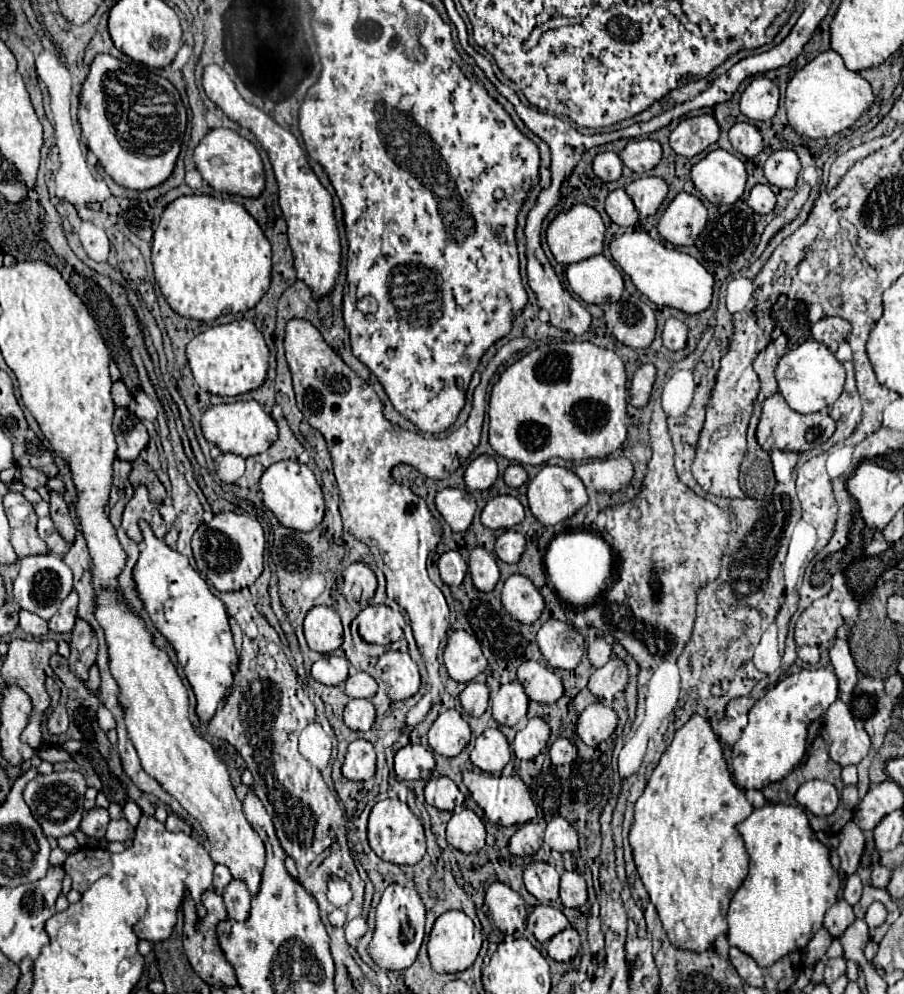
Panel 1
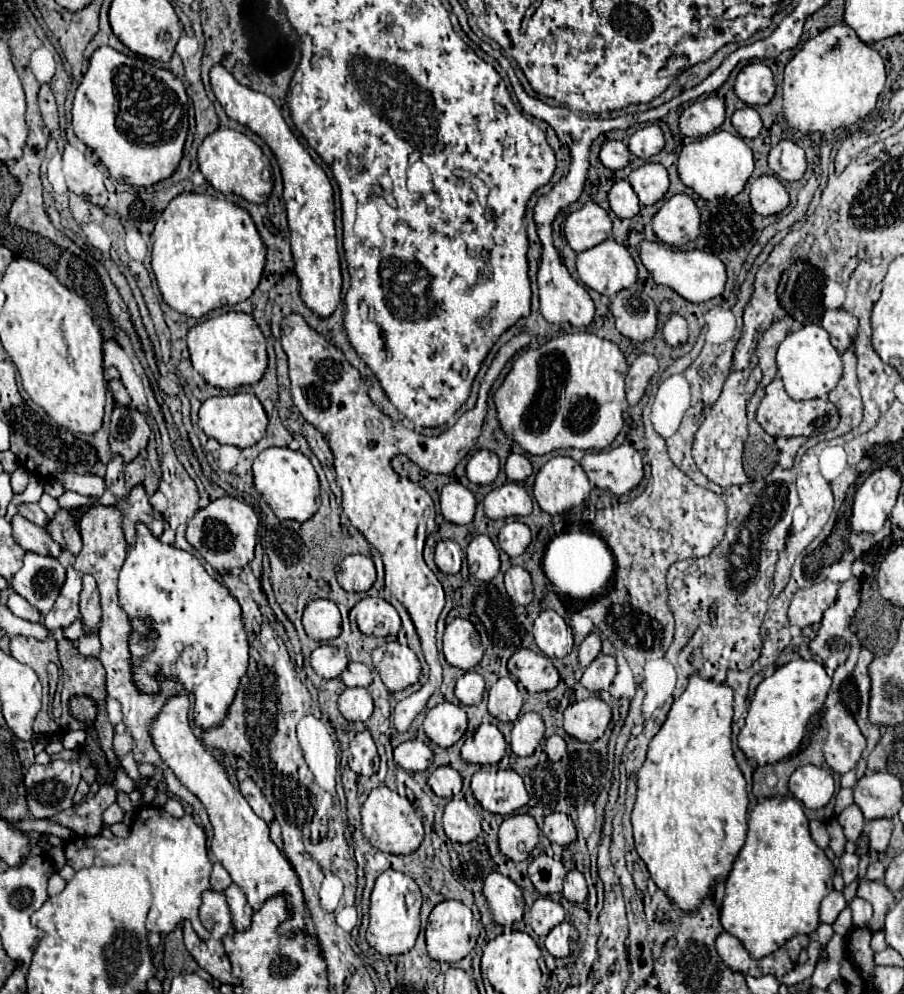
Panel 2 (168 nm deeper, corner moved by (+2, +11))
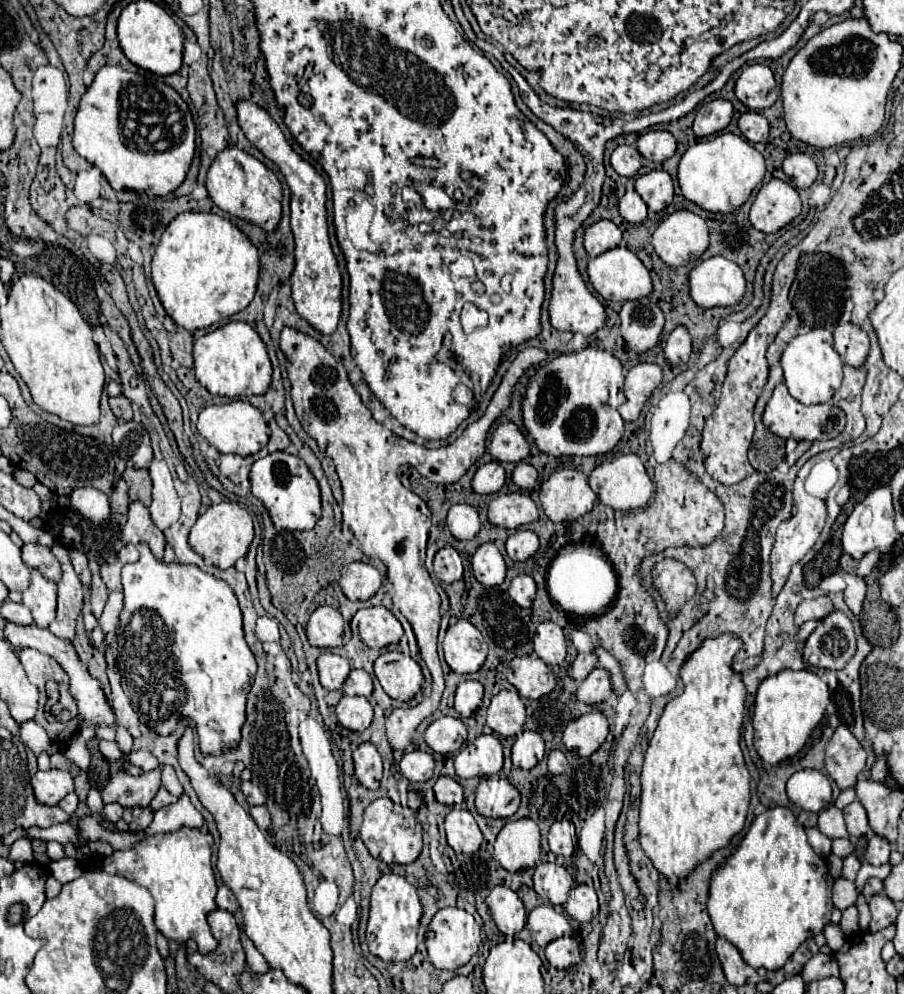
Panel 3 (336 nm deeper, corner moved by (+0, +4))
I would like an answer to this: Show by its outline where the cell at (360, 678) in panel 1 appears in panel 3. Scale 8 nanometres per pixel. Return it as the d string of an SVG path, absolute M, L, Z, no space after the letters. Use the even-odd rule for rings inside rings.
M351 669L347 681L343 683L343 693L345 695L363 695L363 697L369 697L373 693L371 675L365 673L363 669Z

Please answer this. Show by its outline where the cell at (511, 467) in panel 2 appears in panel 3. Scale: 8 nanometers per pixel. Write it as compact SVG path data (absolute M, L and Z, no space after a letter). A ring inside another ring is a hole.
M519 463L513 471L513 483L521 489L533 489L537 485L537 471L529 463Z

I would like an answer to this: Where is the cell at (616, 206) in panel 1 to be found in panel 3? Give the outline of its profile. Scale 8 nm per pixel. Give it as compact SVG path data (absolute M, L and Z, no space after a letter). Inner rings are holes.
M627 191L623 195L623 199L619 201L619 213L623 215L623 219L627 219L629 223L641 223L647 217L647 205L645 201L637 195L637 191Z

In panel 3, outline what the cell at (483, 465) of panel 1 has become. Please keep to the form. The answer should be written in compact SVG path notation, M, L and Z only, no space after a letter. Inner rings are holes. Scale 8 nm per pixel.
M497 461L481 465L473 477L473 489L475 493L481 495L497 493L503 485L505 485L505 469Z

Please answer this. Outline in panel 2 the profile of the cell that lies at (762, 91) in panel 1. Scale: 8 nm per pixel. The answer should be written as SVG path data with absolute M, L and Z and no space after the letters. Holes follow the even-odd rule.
M761 62L747 64L735 80L735 94L749 106L767 104L775 94L773 72Z

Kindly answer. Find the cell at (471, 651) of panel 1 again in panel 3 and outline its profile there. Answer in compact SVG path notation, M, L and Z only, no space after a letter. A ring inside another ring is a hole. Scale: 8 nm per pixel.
M459 619L455 625L449 625L443 639L443 651L445 651L445 661L451 667L451 671L465 675L465 673L475 673L481 669L487 657L487 643L475 625L471 625L467 619Z

